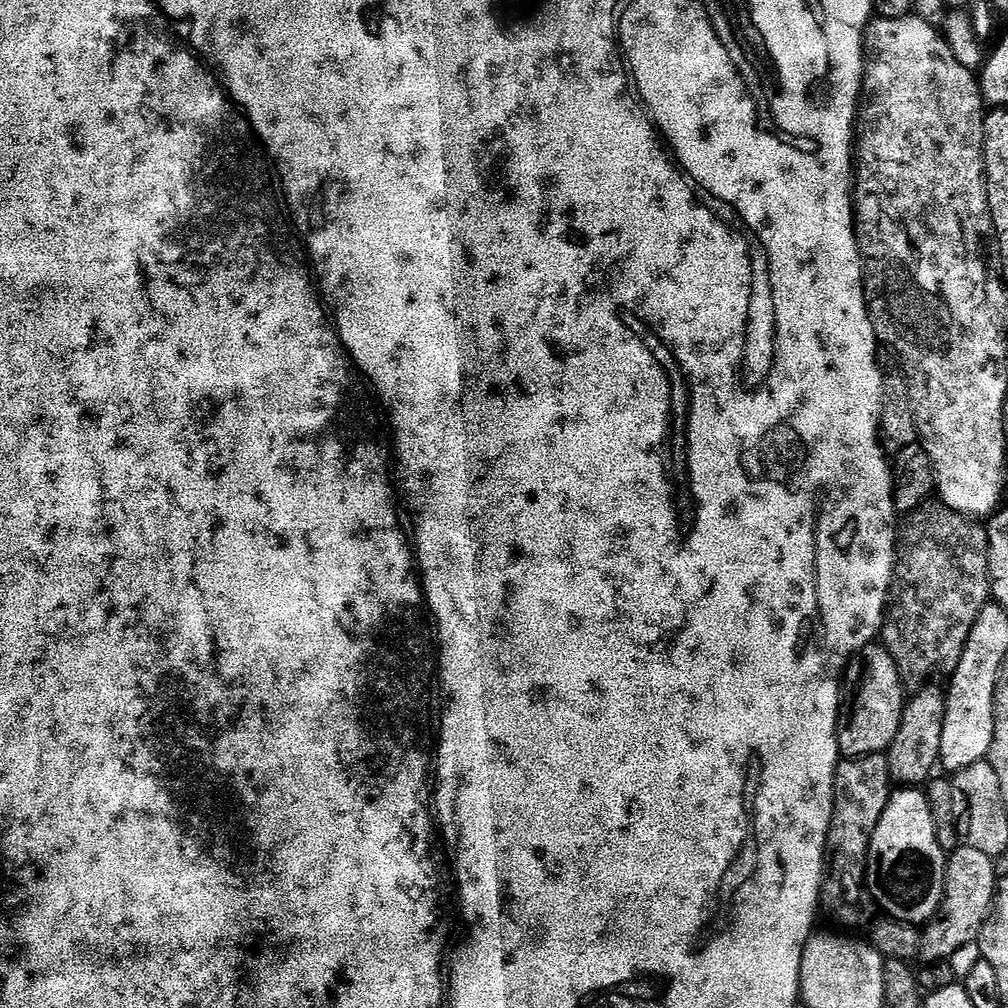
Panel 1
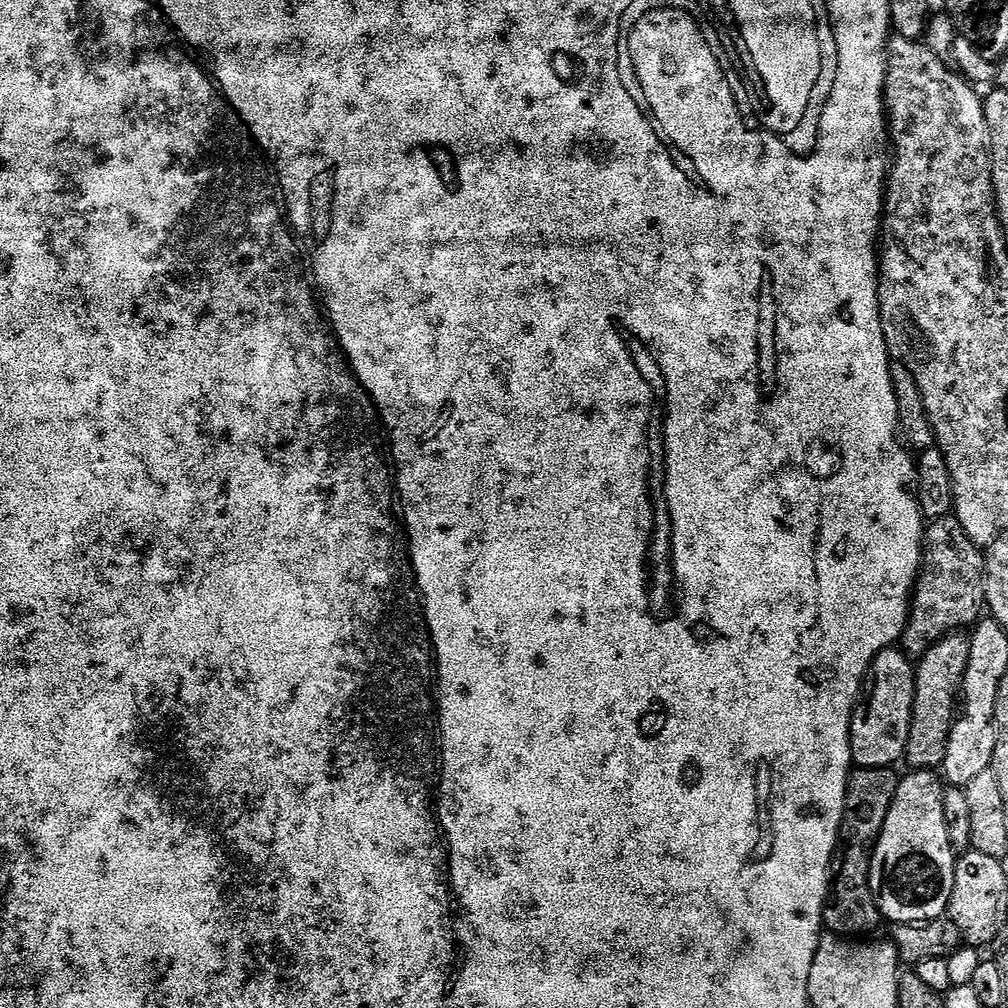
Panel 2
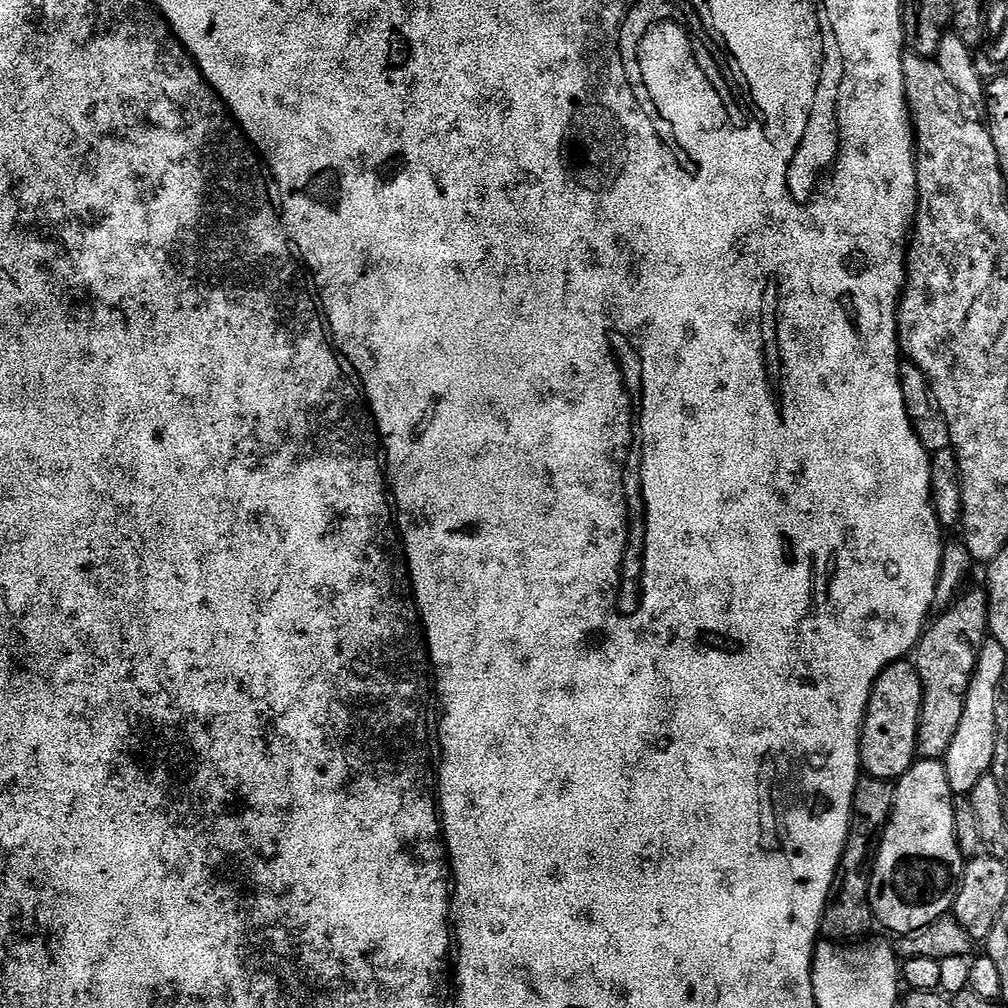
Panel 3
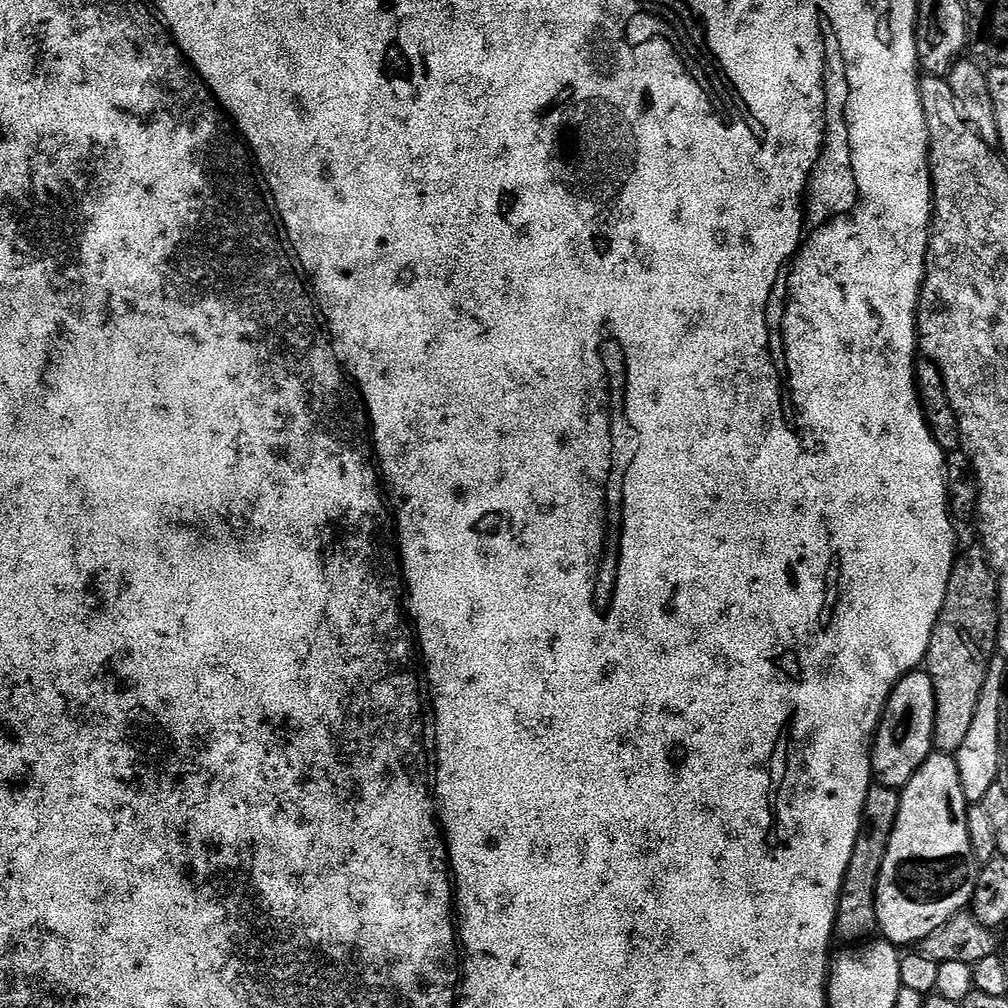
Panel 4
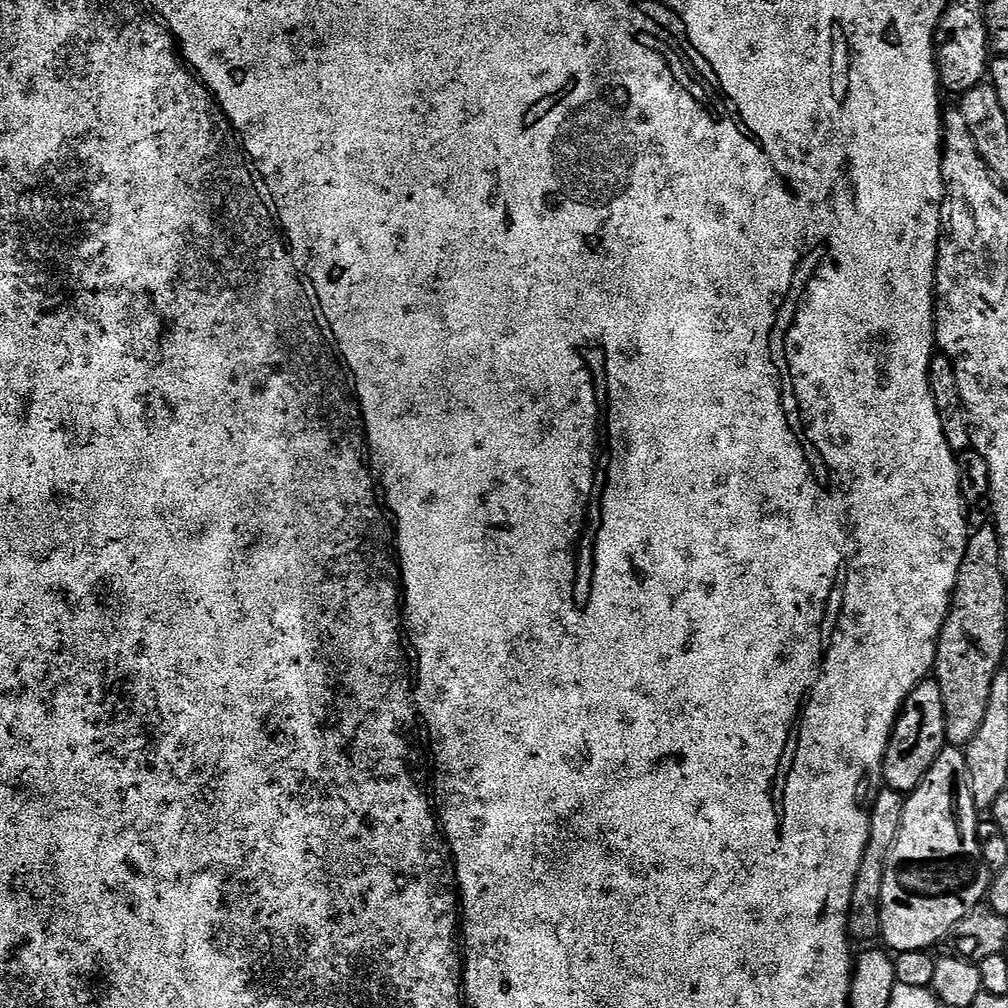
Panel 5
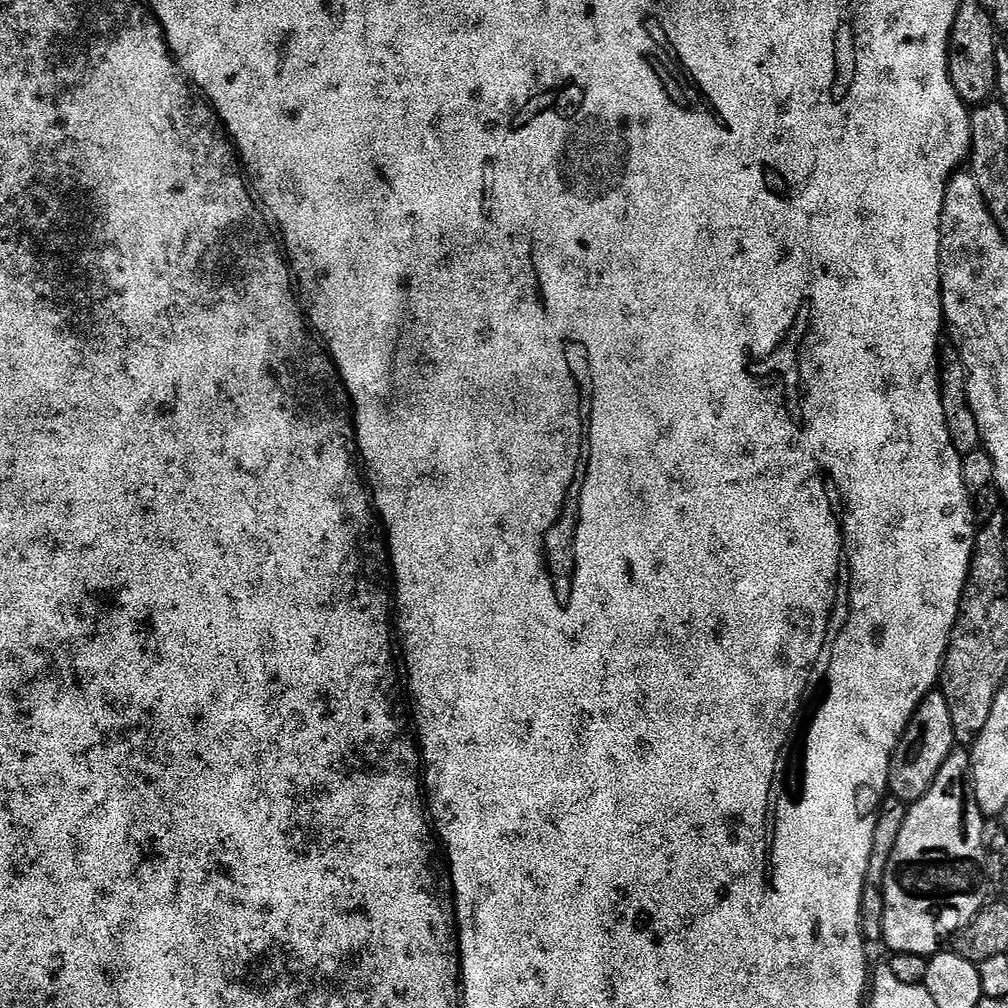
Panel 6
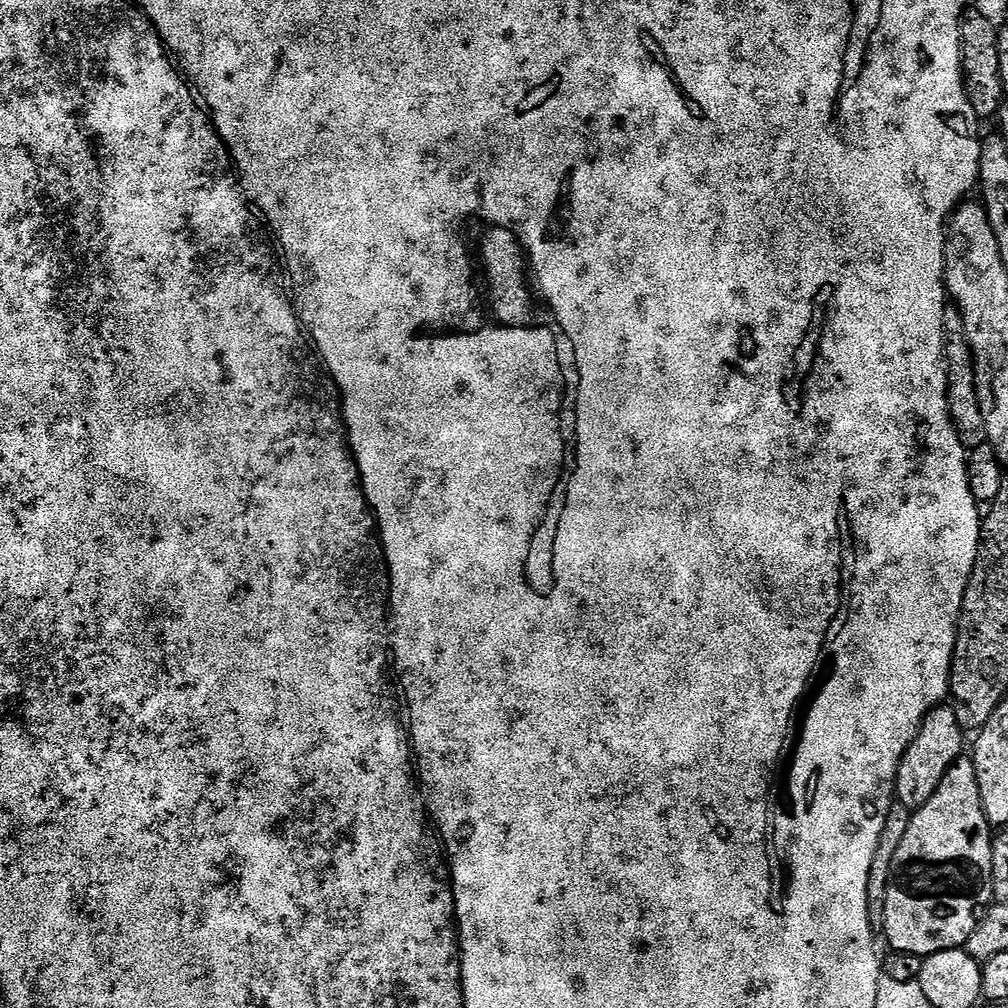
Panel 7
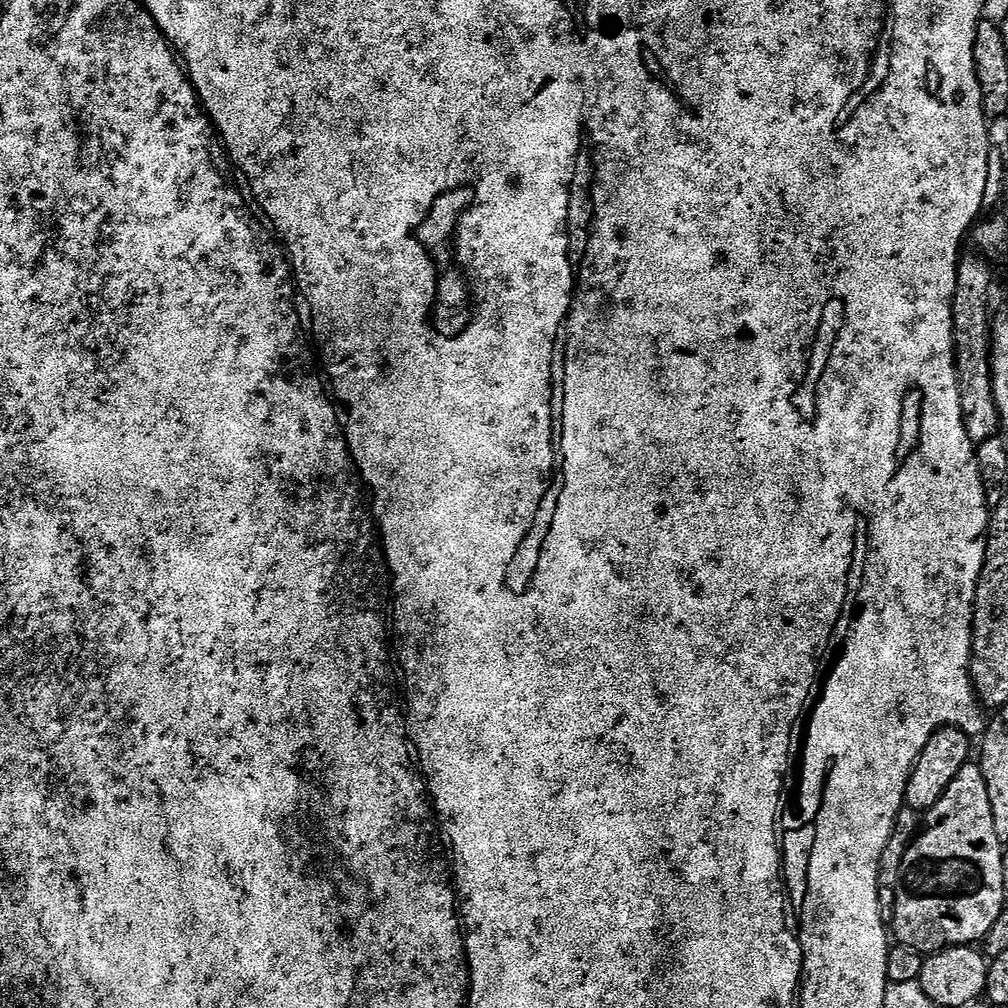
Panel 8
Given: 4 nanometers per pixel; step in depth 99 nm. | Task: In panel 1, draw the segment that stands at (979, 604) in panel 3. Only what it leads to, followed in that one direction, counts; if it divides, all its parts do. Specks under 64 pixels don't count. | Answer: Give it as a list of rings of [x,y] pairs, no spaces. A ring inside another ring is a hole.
[[[936,682],[921,687],[916,697],[904,706],[902,726],[898,726],[898,738],[887,750],[892,779],[900,786],[924,786],[937,775],[942,750],[942,726],[946,722],[948,698],[943,687]]]

